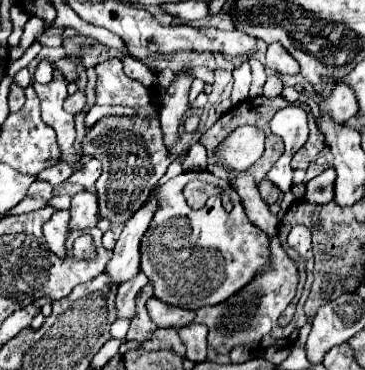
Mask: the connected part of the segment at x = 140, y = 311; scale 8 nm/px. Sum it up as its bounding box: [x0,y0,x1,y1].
[127,283,157,341]

